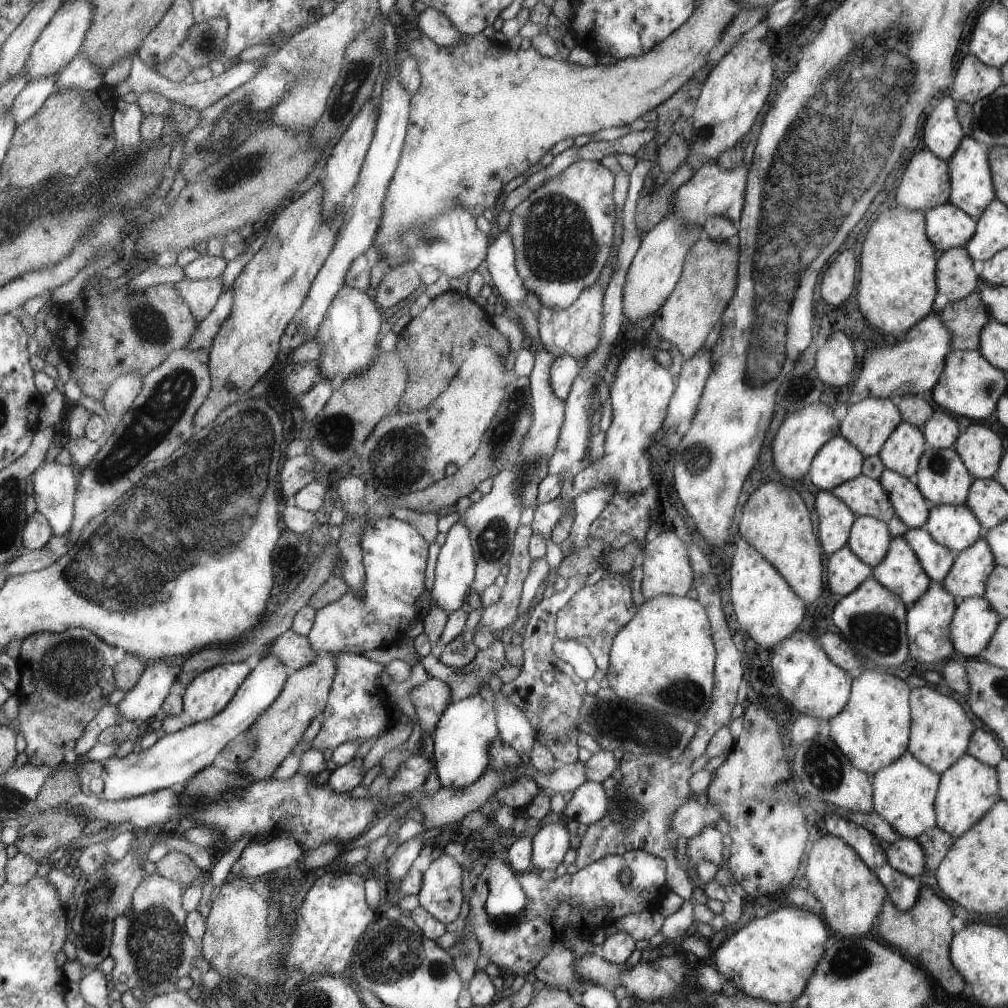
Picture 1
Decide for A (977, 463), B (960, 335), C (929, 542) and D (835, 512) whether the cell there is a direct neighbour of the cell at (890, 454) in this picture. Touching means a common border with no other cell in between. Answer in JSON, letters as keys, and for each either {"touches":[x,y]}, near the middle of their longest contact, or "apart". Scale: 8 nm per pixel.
{"A":"apart","B":"apart","C":"apart","D":"apart"}

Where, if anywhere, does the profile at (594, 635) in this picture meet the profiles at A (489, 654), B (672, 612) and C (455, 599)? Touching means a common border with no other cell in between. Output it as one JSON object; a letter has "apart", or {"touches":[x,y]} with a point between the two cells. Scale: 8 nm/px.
{"A":"apart","B":{"touches":[614,639]},"C":"apart"}

